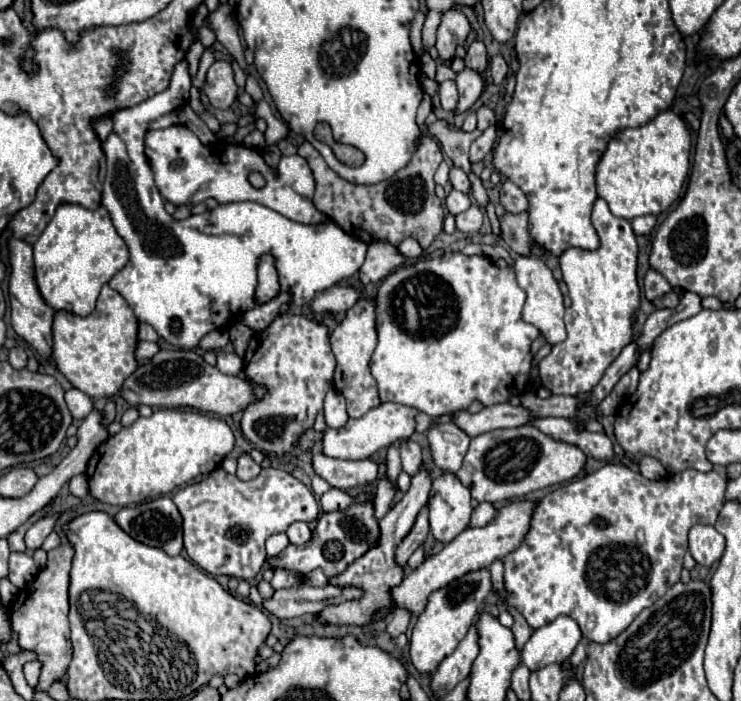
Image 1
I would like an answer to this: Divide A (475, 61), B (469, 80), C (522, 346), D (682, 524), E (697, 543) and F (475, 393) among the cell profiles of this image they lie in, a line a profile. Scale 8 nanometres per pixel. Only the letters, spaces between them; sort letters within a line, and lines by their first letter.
A
B
C F
D
E

